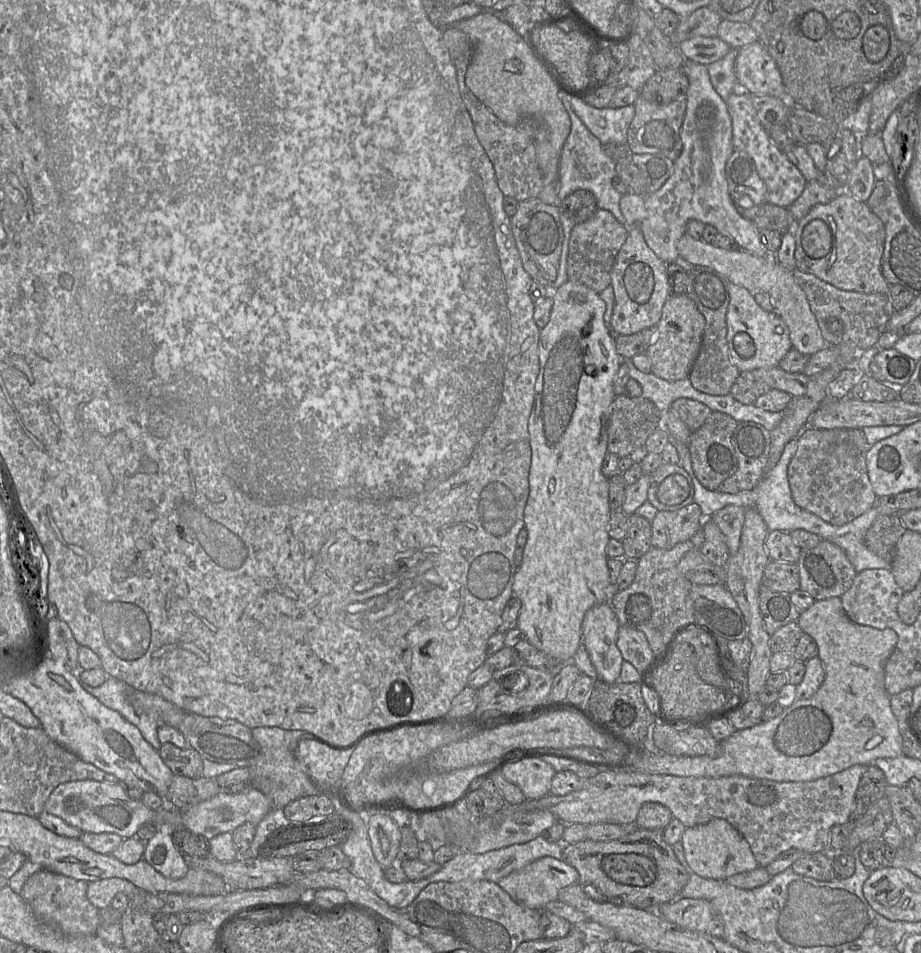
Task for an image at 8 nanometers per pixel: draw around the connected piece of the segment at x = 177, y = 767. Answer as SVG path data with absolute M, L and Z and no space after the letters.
M163 743L158 752L174 775L182 775L188 778L202 777L202 757L193 748L181 749L172 743Z

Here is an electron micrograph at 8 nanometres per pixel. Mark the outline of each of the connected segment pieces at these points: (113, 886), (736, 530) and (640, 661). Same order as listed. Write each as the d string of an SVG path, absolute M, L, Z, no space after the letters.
M105 878L88 882L87 898L93 906L101 910L111 906L111 902L117 893L124 893L131 899L136 895L136 890L140 889L126 879Z
M728 505L710 518L724 534L730 556L736 554L739 549L745 518L746 508L737 505Z
M620 626L616 644L623 659L641 674L646 672L656 659L645 635L634 628Z

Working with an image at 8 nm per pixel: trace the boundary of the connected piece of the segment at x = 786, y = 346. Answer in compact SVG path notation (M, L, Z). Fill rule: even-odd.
M730 282L728 290L730 298L726 314L726 338L731 363L742 374L758 368L778 366L792 349L789 328L776 313L762 309L748 289Z

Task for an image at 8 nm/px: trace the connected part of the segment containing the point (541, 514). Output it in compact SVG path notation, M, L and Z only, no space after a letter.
M567 280L555 292L551 292L547 298L552 298L553 306L548 323L540 329L538 342L539 373L534 386L534 404L528 421L531 466L528 478L529 495L524 509L524 527L528 532L528 538L524 548L522 563L514 576L512 590L513 596L521 601L517 627L525 634L527 641L549 657L572 660L582 642L582 621L585 613L598 604L610 603L614 593L619 591L615 589L615 585L611 584L607 566L606 546L610 540L607 526L611 517L611 510L609 506L609 479L602 474L601 467L604 457L608 453L607 429L611 406L616 397L613 386L614 377L623 358L616 352L614 336L604 323L603 316L606 304L597 292L584 284Z

